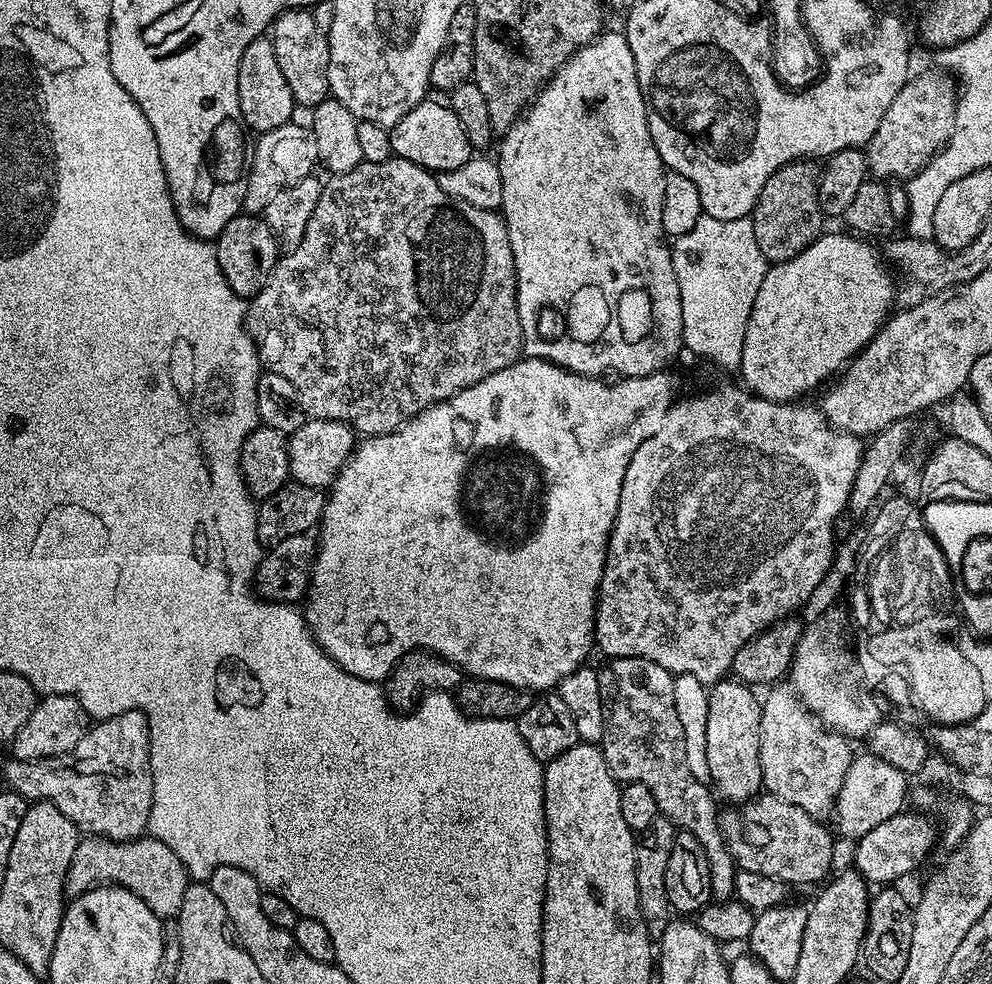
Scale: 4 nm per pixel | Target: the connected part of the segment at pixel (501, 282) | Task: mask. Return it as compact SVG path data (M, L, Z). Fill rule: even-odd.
M393 158L386 162L363 161L354 170L338 172L323 181L322 198L314 206L314 215L306 225L306 234L294 251L281 255L266 286L251 297L246 312L248 333L260 353L261 365L267 371L282 374L294 382L305 417L314 420L337 420L365 437L386 436L426 410L431 404L448 400L454 394L490 378L498 370L506 370L521 359L524 335L518 318L516 301L516 267L514 250L510 250L510 234L504 217L496 210L482 210L461 200L450 198L442 190L439 179L428 169L409 160Z

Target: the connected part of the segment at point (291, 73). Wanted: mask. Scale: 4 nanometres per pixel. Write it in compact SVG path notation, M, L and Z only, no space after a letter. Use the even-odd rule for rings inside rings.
M292 8L277 16L270 28L270 39L274 55L278 60L279 69L286 78L295 103L311 110L321 102L329 99L330 93L330 46L328 34L318 30L318 22L314 22L311 11L302 8Z

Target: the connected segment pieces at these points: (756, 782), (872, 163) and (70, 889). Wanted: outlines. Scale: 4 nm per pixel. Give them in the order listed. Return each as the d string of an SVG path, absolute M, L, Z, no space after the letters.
M735 678L716 681L708 690L706 714L706 763L710 766L710 784L732 806L740 806L761 791L760 705L751 687Z
M924 72L921 76L913 75L904 83L902 90L898 90L894 102L890 102L890 110L886 110L878 130L866 145L868 170L873 177L888 178L884 176L897 176L900 179L897 181L904 182L911 177L917 176L950 138L956 121L958 84L951 75L936 72Z
M145 834L138 840L123 842L85 835L78 850L74 850L74 858L70 862L66 892L69 897L75 898L101 886L128 888L138 898L142 898L146 906L150 906L155 916L172 918L180 911L189 883L189 874L174 850L154 839L151 834Z

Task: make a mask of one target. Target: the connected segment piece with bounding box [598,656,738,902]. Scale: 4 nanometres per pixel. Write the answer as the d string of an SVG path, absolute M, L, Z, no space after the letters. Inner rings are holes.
M621 656L608 662L605 668L599 669L598 686L602 690L602 714L604 715L602 751L606 766L612 771L617 781L624 784L642 782L642 786L647 786L650 794L654 794L654 802L658 802L660 815L667 816L679 831L694 834L694 838L702 842L702 850L710 866L712 900L727 902L733 899L734 878L738 871L736 860L730 854L728 844L720 833L720 818L718 807L716 808L717 797L713 789L708 784L698 782L698 778L690 774L690 766L686 766L686 742L682 738L678 710L674 710L673 673L641 656Z

